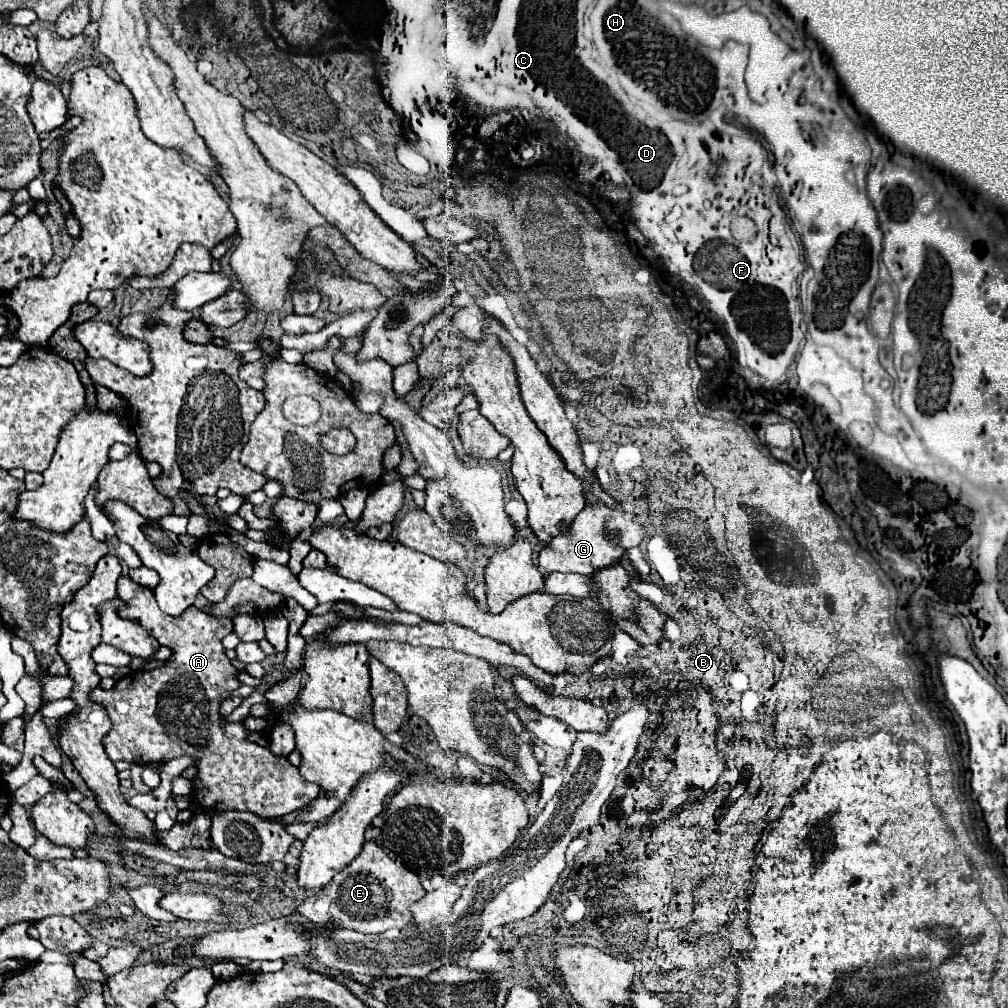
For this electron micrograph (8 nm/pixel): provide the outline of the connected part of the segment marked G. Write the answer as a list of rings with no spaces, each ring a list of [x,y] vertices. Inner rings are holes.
[[[602,503],[586,505],[582,509],[582,513],[574,519],[568,535],[558,535],[556,539],[552,539],[550,547],[542,549],[542,553],[538,557],[540,569],[544,575],[550,575],[554,571],[580,571],[580,573],[592,575],[594,571],[600,571],[604,567],[618,563],[622,559],[624,551],[640,545],[644,539],[646,539],[646,527],[626,519],[618,509],[606,507]],[[606,529],[614,529],[614,531],[622,533],[618,545],[614,541],[606,541],[606,535],[604,535]]]

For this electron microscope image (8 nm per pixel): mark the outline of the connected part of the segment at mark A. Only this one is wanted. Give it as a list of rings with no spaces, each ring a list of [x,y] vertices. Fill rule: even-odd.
[[[130,577],[118,579],[118,597],[126,601],[126,609],[120,611],[120,615],[128,619],[138,619],[148,633],[160,643],[172,649],[172,655],[166,659],[164,667],[150,669],[146,673],[134,673],[129,677],[123,677],[116,682],[111,689],[94,687],[90,691],[90,701],[102,705],[112,719],[112,729],[104,739],[106,753],[112,761],[128,761],[136,765],[150,765],[150,763],[166,763],[176,757],[192,757],[198,767],[196,781],[192,787],[194,801],[208,809],[208,813],[220,813],[220,811],[250,811],[262,819],[288,815],[308,803],[312,803],[320,795],[320,787],[302,779],[298,767],[294,767],[286,757],[274,755],[268,747],[260,747],[248,739],[248,729],[244,723],[228,723],[220,715],[220,703],[232,695],[234,689],[238,689],[242,683],[238,681],[238,669],[230,663],[230,659],[224,653],[222,639],[232,631],[234,623],[230,617],[210,617],[208,613],[188,607],[182,615],[170,617],[164,615],[154,599],[152,589],[142,587],[134,583]]]

